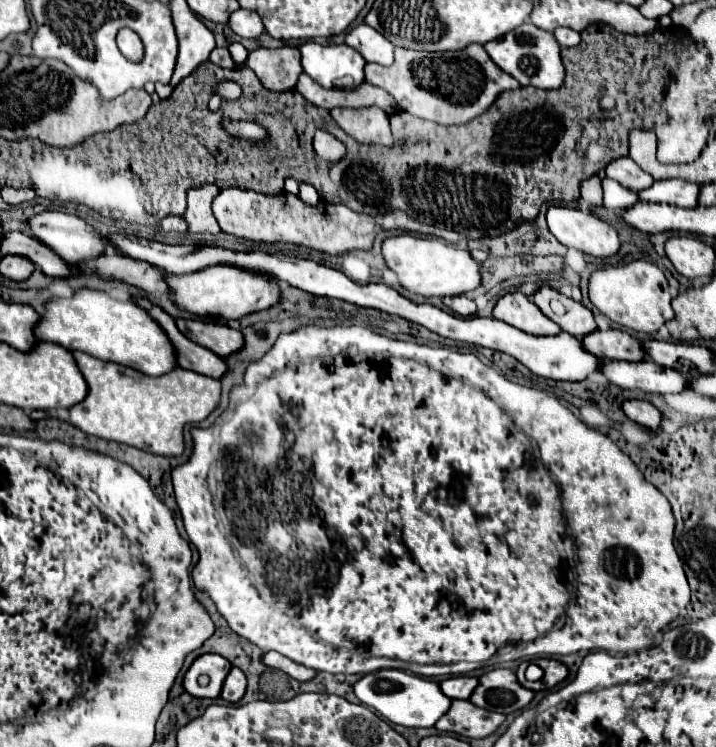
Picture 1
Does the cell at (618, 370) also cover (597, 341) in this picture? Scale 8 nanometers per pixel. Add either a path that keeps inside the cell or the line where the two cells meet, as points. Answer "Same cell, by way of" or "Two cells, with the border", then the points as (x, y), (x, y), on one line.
Two cells, with the border (603, 361), (607, 362), (623, 360), (635, 362), (642, 361), (645, 358)

